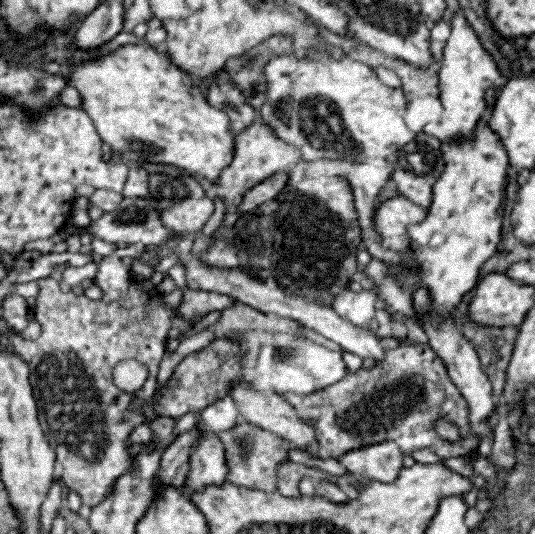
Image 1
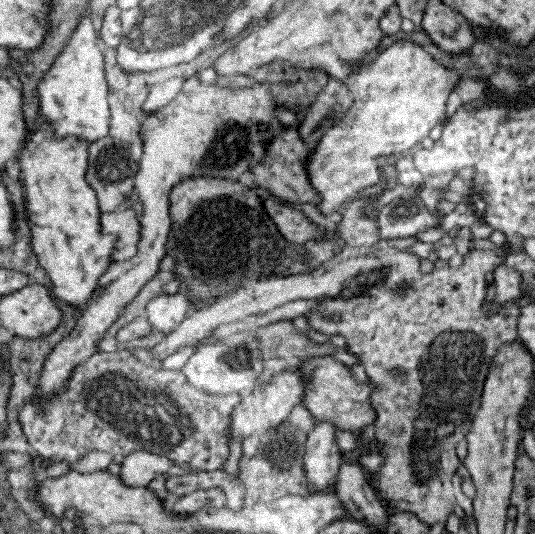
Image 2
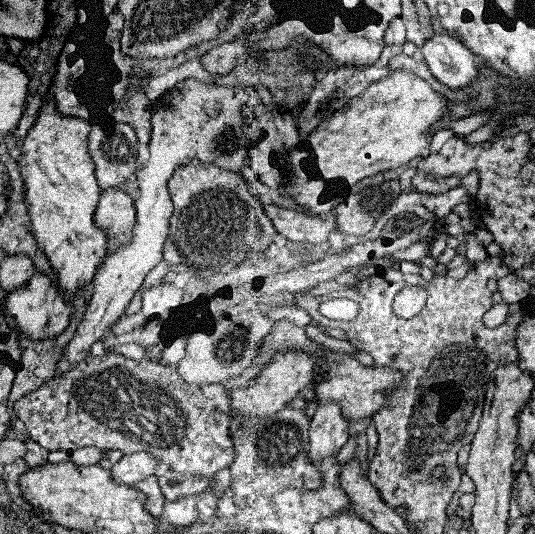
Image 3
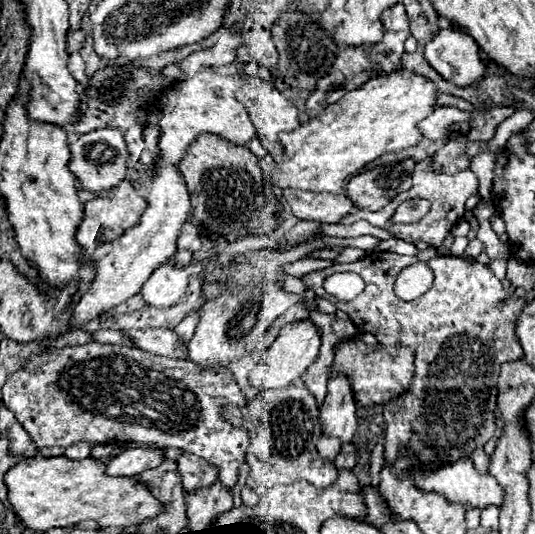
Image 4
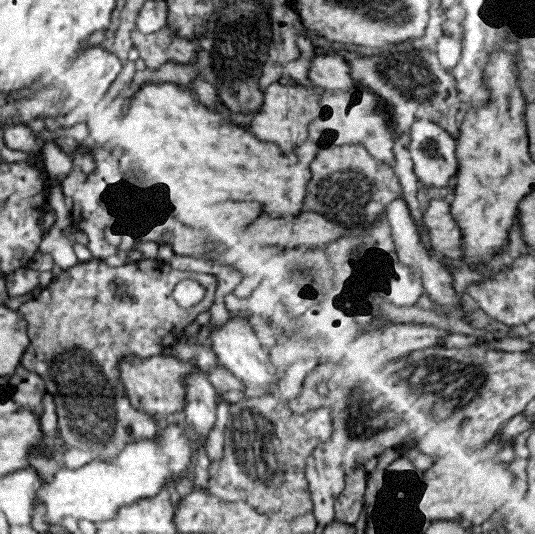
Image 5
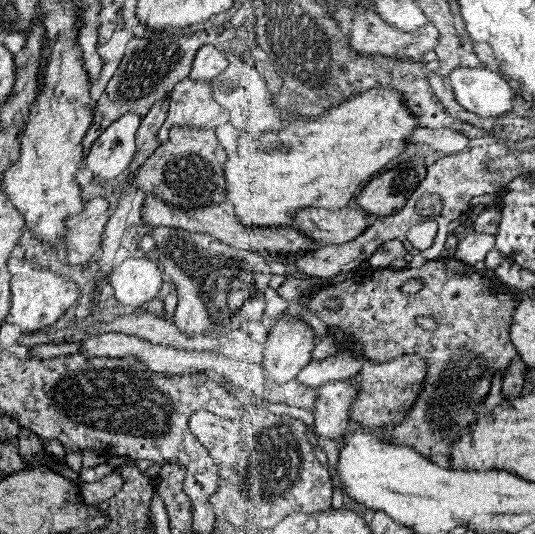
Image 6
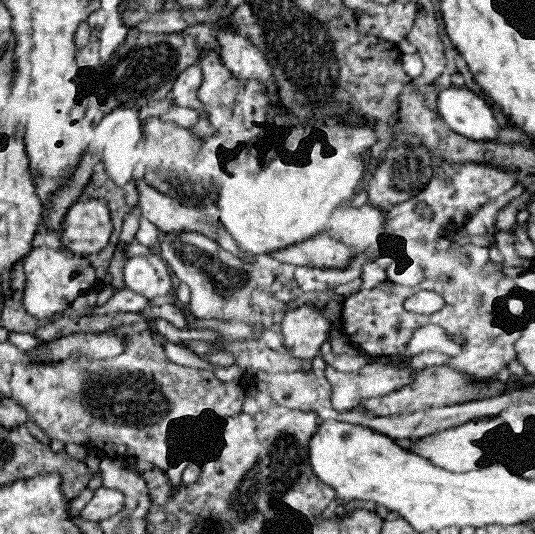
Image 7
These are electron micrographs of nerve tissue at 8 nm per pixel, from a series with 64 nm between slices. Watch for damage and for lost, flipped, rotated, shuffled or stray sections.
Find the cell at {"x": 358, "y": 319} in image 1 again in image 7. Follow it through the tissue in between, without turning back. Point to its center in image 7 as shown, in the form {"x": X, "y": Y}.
{"x": 148, "y": 276}

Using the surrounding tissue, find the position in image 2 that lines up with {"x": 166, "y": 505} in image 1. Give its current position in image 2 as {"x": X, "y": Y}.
{"x": 357, "y": 517}

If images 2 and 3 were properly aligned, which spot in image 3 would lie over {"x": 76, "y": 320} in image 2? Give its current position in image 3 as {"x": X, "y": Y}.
{"x": 79, "y": 319}

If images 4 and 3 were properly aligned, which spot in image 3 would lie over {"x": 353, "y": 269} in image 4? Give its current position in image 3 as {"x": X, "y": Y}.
{"x": 349, "y": 293}

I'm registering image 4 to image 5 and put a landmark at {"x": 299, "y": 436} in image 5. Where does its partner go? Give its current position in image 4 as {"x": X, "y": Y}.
{"x": 246, "y": 423}

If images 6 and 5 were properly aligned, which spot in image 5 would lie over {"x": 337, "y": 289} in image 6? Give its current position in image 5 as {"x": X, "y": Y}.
{"x": 185, "y": 278}

